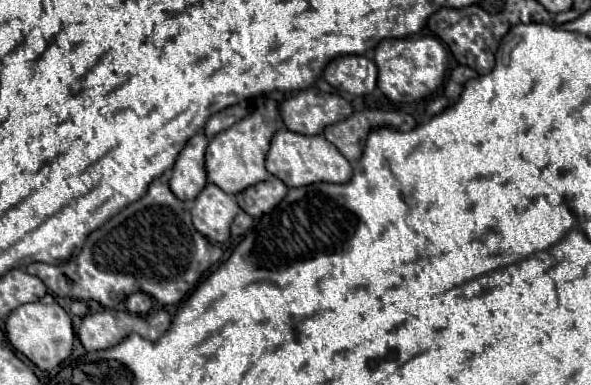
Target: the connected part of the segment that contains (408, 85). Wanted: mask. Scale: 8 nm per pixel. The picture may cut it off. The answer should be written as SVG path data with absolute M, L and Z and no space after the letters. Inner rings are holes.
M412 36L384 39L376 47L374 61L378 65L378 87L390 101L420 101L440 87L448 70L448 51L434 36Z

